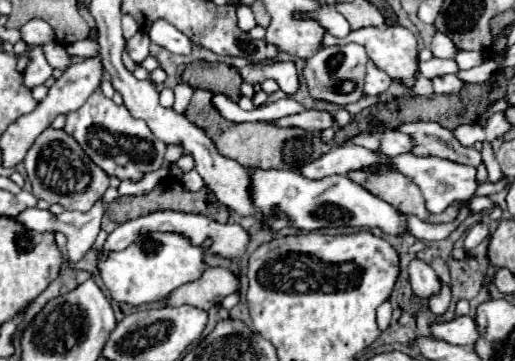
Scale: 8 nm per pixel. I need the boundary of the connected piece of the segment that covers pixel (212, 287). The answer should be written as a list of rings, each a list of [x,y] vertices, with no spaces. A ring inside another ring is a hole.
[[[212,267],[202,273],[198,281],[186,283],[178,287],[170,297],[166,299],[166,305],[180,307],[180,305],[194,305],[198,309],[210,309],[214,305],[220,305],[224,297],[240,291],[240,279],[230,269],[224,267]]]

